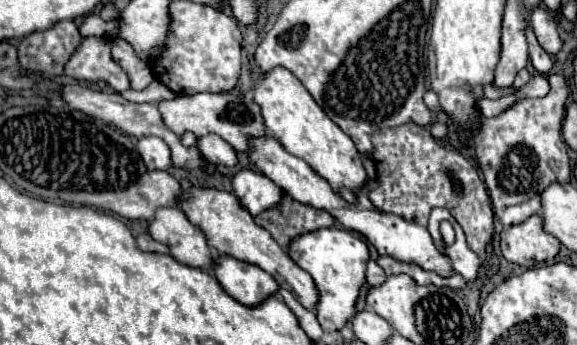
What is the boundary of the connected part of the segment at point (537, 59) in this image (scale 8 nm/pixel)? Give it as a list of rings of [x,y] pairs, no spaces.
[[[526,22],[526,40],[528,40],[528,48],[530,48],[530,62],[532,66],[540,72],[540,74],[548,74],[552,68],[552,60],[550,54],[546,54],[546,50],[542,50],[542,46],[538,44],[530,22]]]

